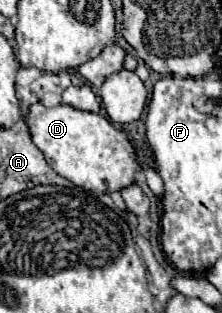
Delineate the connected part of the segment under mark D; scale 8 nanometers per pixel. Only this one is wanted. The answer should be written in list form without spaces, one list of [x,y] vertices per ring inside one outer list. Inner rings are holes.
[[[34,103],[28,109],[26,125],[34,145],[44,153],[46,163],[74,185],[96,193],[110,193],[134,183],[134,171],[138,169],[136,153],[126,135],[106,117],[68,105],[44,107],[42,103]]]

